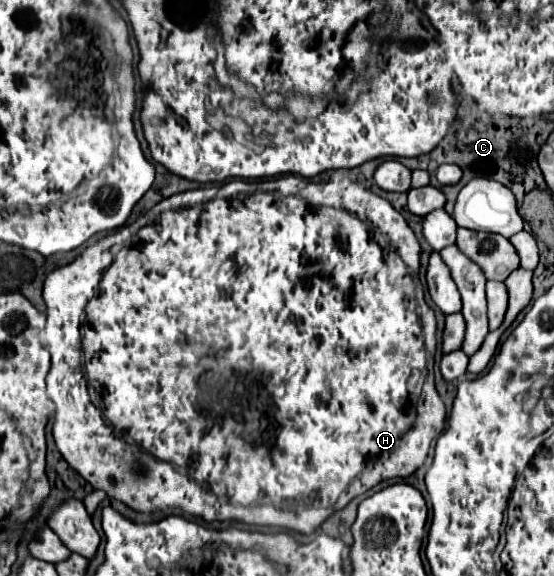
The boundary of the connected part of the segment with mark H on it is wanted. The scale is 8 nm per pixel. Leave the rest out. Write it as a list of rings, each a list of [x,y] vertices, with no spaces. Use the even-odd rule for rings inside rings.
[[[287,174],[279,180],[271,180],[271,184],[275,192],[263,190],[265,182],[233,180],[219,188],[197,188],[165,198],[153,210],[149,210],[145,226],[139,228],[139,220],[131,226],[123,226],[115,234],[91,244],[71,264],[53,270],[45,280],[43,298],[47,304],[47,328],[43,342],[51,354],[47,394],[57,406],[53,424],[53,438],[57,442],[57,448],[67,464],[75,472],[79,472],[95,490],[103,490],[109,498],[129,506],[139,514],[181,508],[187,514],[201,516],[209,524],[217,520],[235,520],[257,526],[279,526],[309,536],[325,518],[337,512],[333,510],[333,504],[339,500],[339,496],[341,506],[345,508],[353,498],[371,490],[385,478],[411,476],[417,468],[423,466],[433,438],[438,438],[447,427],[445,404],[435,388],[434,361],[432,357],[425,358],[425,349],[431,356],[436,350],[437,320],[433,310],[425,302],[424,287],[419,282],[421,246],[415,238],[415,232],[407,226],[405,218],[385,198],[363,188],[358,182],[314,183],[300,176]],[[249,278],[253,278],[253,294],[249,294]],[[249,306],[253,306],[253,322],[249,322]],[[261,506],[273,506],[277,514],[273,512],[273,516],[269,518],[267,508],[261,510]]]

